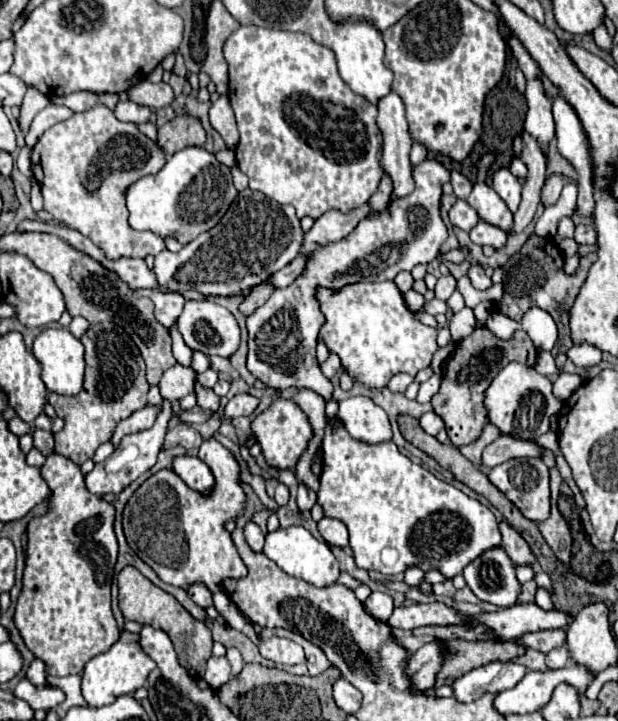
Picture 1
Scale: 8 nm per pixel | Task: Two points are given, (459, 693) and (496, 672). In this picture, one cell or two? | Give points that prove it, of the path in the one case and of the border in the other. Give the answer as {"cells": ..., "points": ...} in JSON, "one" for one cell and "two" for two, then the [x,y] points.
{"cells":"one","points":[[476,679]]}

